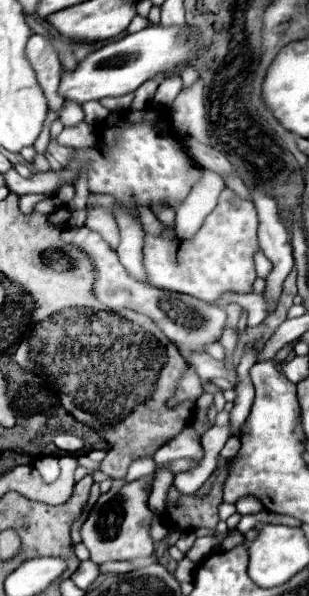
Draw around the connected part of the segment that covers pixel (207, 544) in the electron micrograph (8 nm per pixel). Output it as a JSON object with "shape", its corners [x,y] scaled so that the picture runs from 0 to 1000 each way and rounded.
{"shape":[[[741,893],[731,894],[731,898],[663,899],[654,901],[654,904],[641,904],[641,908],[621,914],[621,921],[602,928],[602,935],[621,938],[628,945],[647,945],[660,935],[680,931],[680,924],[686,924],[696,916],[718,911],[738,896]]]}

